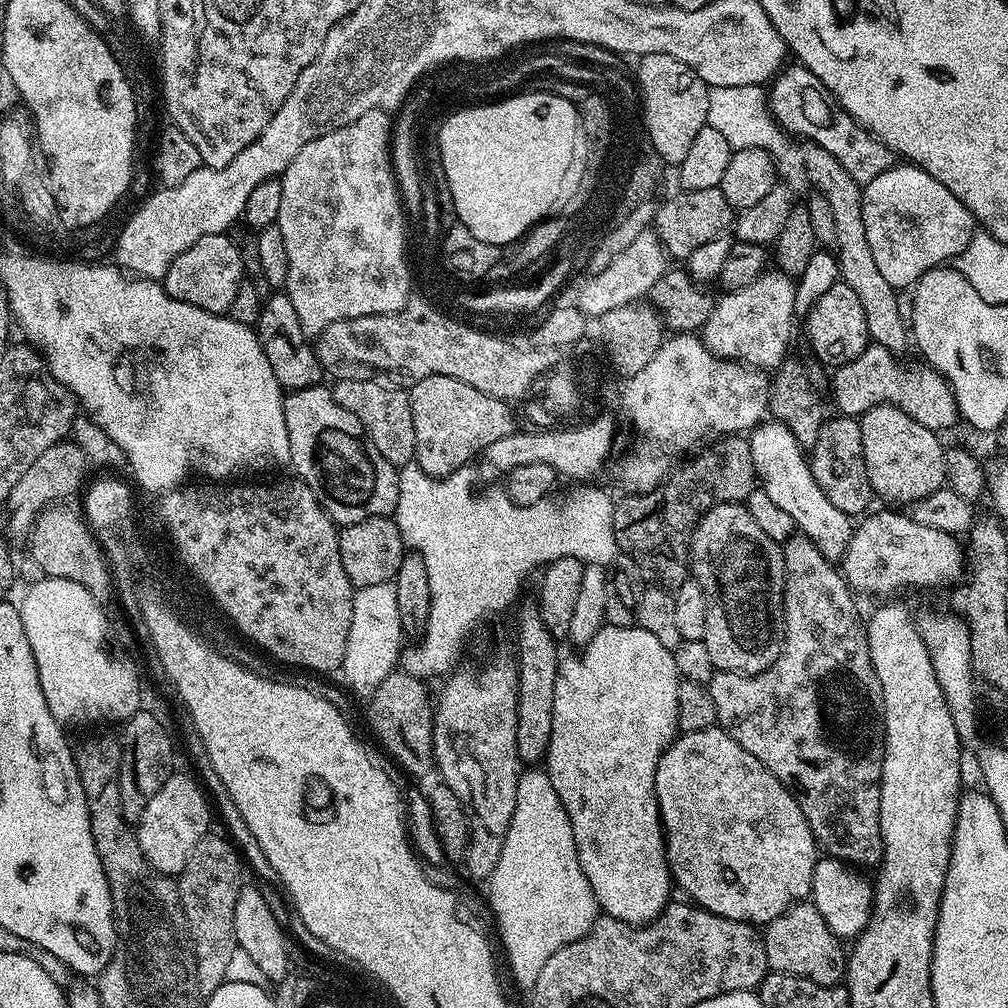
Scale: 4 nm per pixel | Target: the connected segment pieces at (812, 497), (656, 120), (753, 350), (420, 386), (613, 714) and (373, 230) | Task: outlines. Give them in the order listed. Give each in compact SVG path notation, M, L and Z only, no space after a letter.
M774 419L761 422L751 429L748 445L752 451L757 481L764 492L770 494L770 499L780 509L786 510L790 518L794 518L797 529L809 536L820 552L832 546L832 542L838 540L842 534L849 539L854 531L853 521L845 512L838 510L838 506L834 506L834 502L830 502L826 494L822 494L818 482L812 480L811 463L784 464L784 436L786 440L784 425Z
M646 54L639 57L638 89L648 106L647 138L656 141L652 152L668 166L679 166L690 150L698 130L708 123L708 83L698 78L696 71L670 54Z
M765 270L750 286L724 292L721 297L713 303L710 318L702 329L702 339L708 349L726 360L761 370L779 368L789 355L788 343L792 340L796 280L779 270Z
M431 376L422 378L422 382L411 385L408 392L410 410L414 414L414 442L416 443L415 463L426 474L444 477L467 465L475 452L483 453L498 438L506 438L517 431L516 416L512 413L513 405L507 400L499 400L490 394L482 394L482 390L474 390L474 386L466 386L466 382L458 382L458 378Z
M605 623L603 628L598 630L598 634L594 634L594 638L590 638L590 642L583 645L579 649L580 656L568 656L565 655L560 661L560 669L558 670L558 678L554 682L554 726L550 730L550 746L548 747L548 754L546 757L546 771L548 777L554 782L554 790L558 790L558 798L562 798L562 806L566 806L566 814L570 818L570 826L574 830L574 846L578 850L578 862L582 866L582 874L586 874L586 882L590 882L590 890L594 894L599 911L606 916L613 916L618 918L622 922L627 924L635 924L637 926L643 926L650 923L651 920L656 919L670 903L670 897L672 888L674 889L674 881L672 873L668 870L668 854L664 850L664 826L660 823L660 807L658 806L658 798L656 797L656 783L654 782L654 774L656 773L656 767L660 761L660 756L668 748L669 744L676 739L678 735L678 686L682 679L680 671L676 668L676 663L672 657L673 651L666 646L662 646L662 642L658 642L658 638L654 638L654 634L650 634L646 629L633 626L627 628L626 626L614 626L613 624Z
M381 108L370 110L362 114L350 126L342 126L330 134L322 134L322 138L314 138L314 142L306 142L302 150L298 150L298 158L290 162L290 166L279 177L282 186L282 210L278 210L277 226L282 230L282 238L286 242L286 282L283 291L288 293L290 303L298 314L298 322L302 322L302 330L310 338L315 338L326 330L334 322L342 322L350 318L362 318L363 316L385 316L396 312L396 304L390 304L390 294L386 294L386 262L380 262L380 144L384 142L384 136L393 136L394 120L389 113Z

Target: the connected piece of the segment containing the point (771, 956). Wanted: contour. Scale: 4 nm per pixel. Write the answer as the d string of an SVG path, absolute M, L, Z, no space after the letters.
M801 902L788 908L778 918L774 918L763 929L764 945L768 967L773 972L785 972L798 978L806 978L810 982L818 982L818 986L837 987L846 976L846 948L839 936L832 932L822 914L811 902Z

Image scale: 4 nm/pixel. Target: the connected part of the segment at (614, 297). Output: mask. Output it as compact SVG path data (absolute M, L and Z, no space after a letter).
M655 231L642 232L638 234L638 238L634 238L634 242L631 247L627 248L627 252L619 256L619 259L608 268L607 272L604 272L603 276L593 280L585 288L579 289L579 311L583 312L585 317L598 318L602 314L606 314L606 310L637 303L651 293L654 282L658 282L658 278L662 278L662 274L667 272L669 267L670 257L664 251L659 236Z

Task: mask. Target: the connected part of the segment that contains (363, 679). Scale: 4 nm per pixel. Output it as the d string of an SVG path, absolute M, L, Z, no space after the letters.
M394 583L355 589L354 614L350 618L350 634L346 638L346 654L342 665L345 682L356 692L371 694L397 667L402 651L400 640L404 639Z

